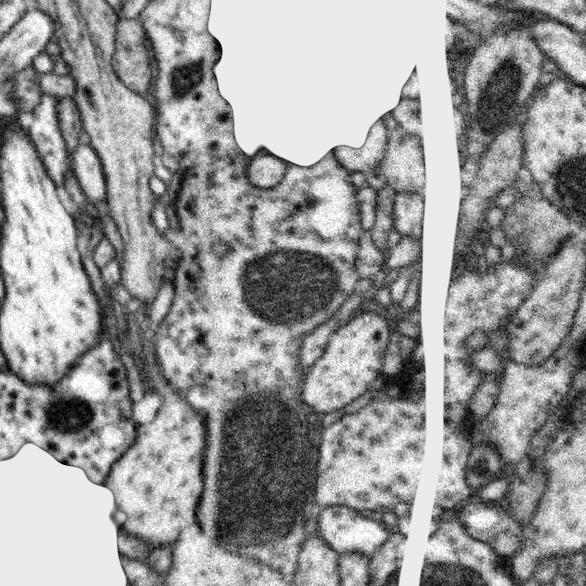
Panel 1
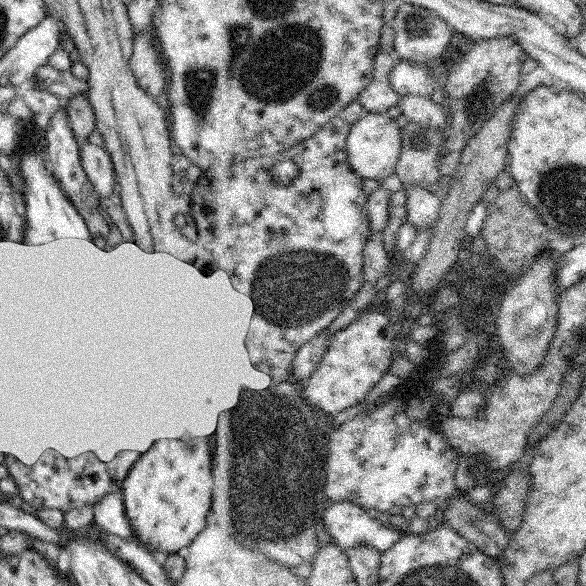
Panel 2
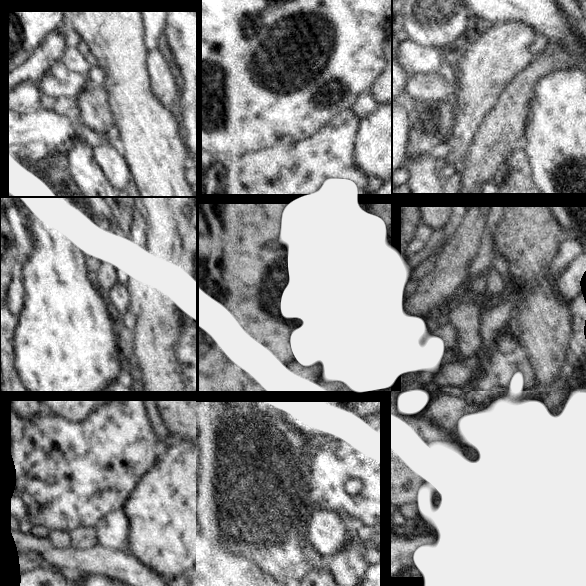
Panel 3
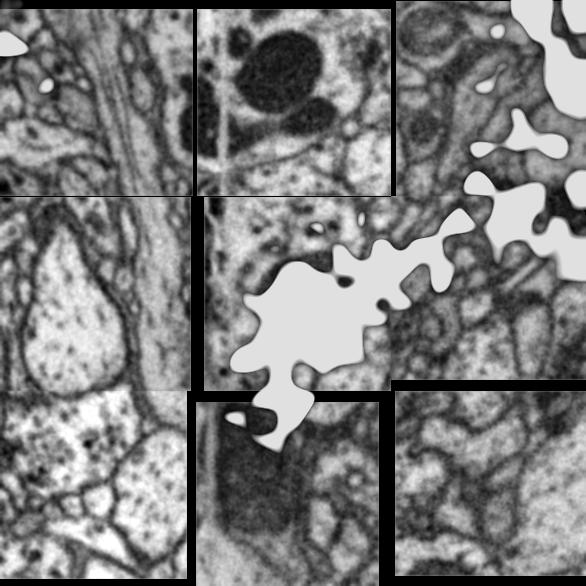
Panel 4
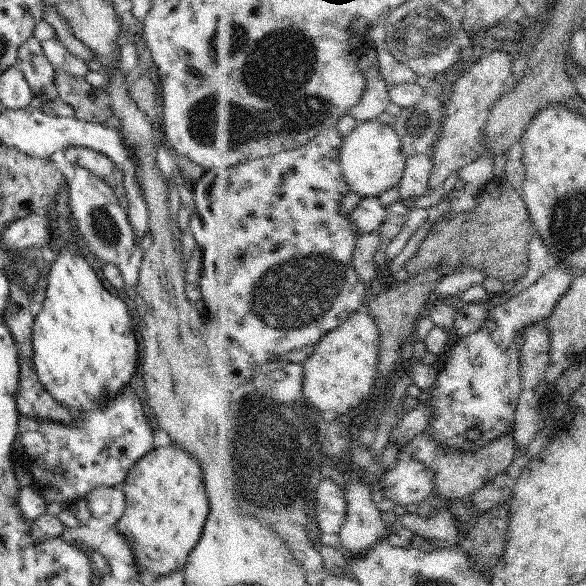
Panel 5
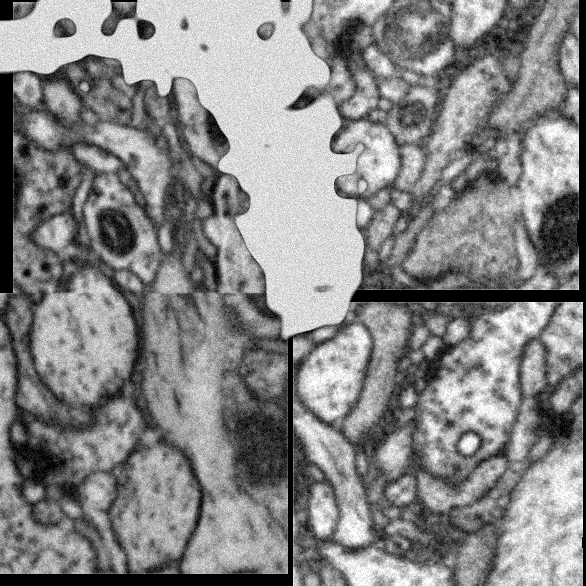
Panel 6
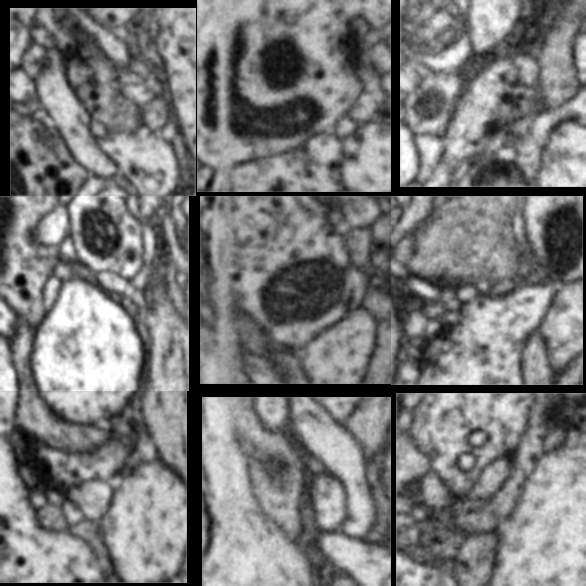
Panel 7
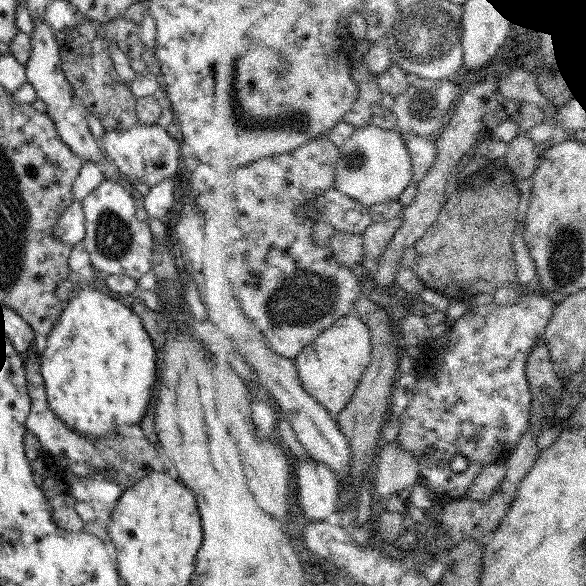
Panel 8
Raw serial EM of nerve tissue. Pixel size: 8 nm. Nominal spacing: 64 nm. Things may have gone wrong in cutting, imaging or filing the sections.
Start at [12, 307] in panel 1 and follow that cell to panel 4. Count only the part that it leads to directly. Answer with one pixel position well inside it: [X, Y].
[74, 337]

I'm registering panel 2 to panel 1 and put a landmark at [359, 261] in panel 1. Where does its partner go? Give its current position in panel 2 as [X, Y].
[368, 262]

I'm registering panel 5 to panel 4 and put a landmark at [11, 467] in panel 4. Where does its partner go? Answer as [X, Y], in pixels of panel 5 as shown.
[20, 475]

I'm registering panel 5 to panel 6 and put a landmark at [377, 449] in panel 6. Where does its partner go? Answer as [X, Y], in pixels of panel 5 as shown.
[381, 441]

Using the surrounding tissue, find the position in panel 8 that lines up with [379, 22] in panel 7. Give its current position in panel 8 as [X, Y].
[377, 26]

